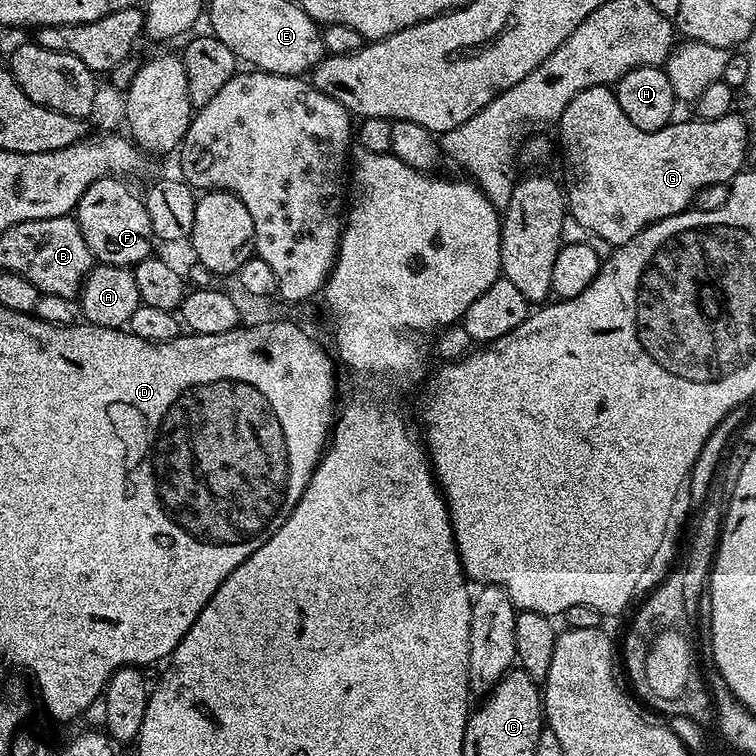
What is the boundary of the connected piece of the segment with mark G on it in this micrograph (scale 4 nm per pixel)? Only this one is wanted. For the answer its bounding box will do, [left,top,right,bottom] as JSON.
[558,87,750,246]

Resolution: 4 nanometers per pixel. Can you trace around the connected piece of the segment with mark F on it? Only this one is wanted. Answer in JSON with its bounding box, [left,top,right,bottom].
[74,175,154,268]

